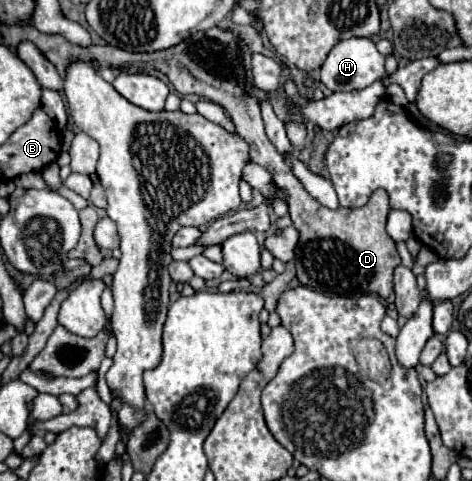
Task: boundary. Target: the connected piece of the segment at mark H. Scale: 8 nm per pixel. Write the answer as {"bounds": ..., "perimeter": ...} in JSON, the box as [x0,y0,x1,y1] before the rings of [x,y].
{"bounds":[321,38,385,92],"perimeter":[[[349,38],[331,48],[327,60],[321,66],[321,82],[337,92],[337,90],[359,90],[371,86],[375,80],[385,76],[385,56],[375,48],[371,38]]]}

